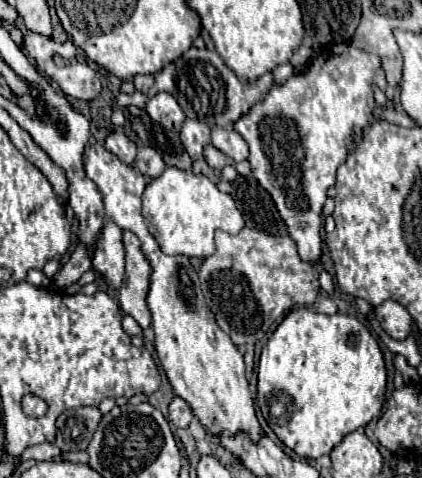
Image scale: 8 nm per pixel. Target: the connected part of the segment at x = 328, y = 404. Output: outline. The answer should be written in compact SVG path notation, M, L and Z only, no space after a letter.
M307 308L291 310L277 326L261 352L257 378L257 402L263 418L287 448L307 460L317 460L319 456L329 454L343 436L363 428L371 418L381 416L387 386L383 354L365 324L353 316L325 316Z

